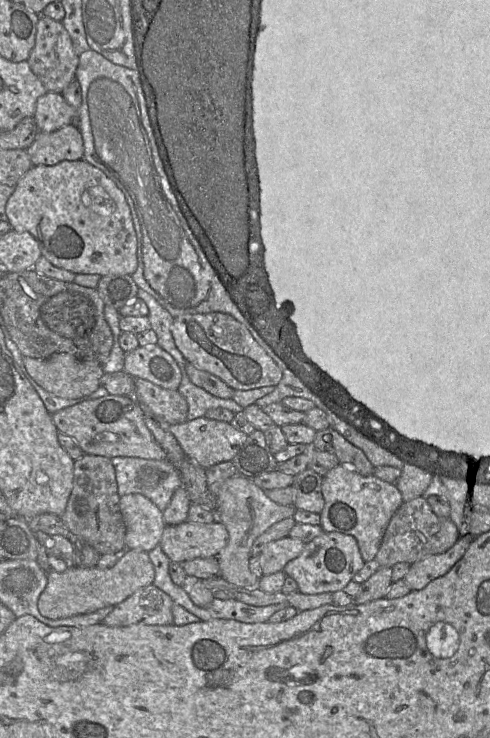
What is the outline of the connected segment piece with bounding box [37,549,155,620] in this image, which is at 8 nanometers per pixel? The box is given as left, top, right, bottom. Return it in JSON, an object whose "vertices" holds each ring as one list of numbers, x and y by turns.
{"vertices":[[124,550,117,563,108,569,73,566,64,572,48,572,47,584,37,601,40,614,57,620,90,614,107,606,115,606,136,590,153,583,155,569,149,555,143,550]]}

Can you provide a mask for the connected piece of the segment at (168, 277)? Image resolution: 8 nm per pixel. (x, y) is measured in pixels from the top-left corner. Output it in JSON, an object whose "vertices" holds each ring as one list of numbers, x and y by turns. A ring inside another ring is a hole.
{"vertices":[[91,49,79,56,76,69,76,80,80,84,82,95,76,120,84,146,82,159,103,171,119,189,126,189,141,224,142,250,137,249,138,265,131,275,132,279,138,288,149,293,174,318,221,312,232,316,247,329,282,372,281,380,273,391,256,401,255,404,259,407,279,403,288,397,309,400,325,413,329,427,362,450,373,467,392,466,401,470,404,464,400,460,357,434,323,404,316,402,316,397,286,368,274,352,268,349,229,299,188,227,171,190,150,126,139,73,139,70,110,62]]}

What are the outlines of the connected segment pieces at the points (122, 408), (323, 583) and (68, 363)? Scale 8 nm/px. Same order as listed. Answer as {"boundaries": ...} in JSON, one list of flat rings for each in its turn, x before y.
{"boundaries":[[[108,394,100,398,85,400,53,413,52,420,58,431,73,438,87,455,107,458,166,459,166,453,147,428,140,405,133,396]],[[324,532,305,544,301,554,289,561,282,572,296,581,300,593,332,594,342,590,361,570,364,563,357,540,353,536,338,532]],[[67,353,49,358,22,356,28,374,47,392,64,399,74,399,95,392,101,385,102,366,78,360]]]}

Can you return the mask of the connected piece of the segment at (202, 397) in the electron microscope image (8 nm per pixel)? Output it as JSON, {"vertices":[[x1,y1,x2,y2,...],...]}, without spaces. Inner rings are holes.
{"vertices":[[186,367,181,369,181,383,177,391,186,399,188,405,187,420,204,417,205,413,212,408,225,408,234,414,243,410,232,398,222,399,215,397,194,385,187,375]]}

